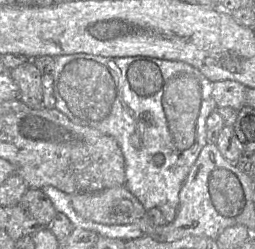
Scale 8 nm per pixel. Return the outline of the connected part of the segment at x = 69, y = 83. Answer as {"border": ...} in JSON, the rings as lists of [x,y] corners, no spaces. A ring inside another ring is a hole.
{"border":[[[85,53],[59,55],[53,58],[54,66],[51,74],[53,76],[55,108],[66,115],[72,122],[96,129],[116,140],[123,154],[125,163],[125,186],[139,200],[145,210],[160,206],[164,203],[178,207],[180,200],[179,192],[182,185],[202,148],[208,143],[206,121],[209,115],[217,109],[216,102],[212,96],[213,82],[207,79],[197,68],[183,61],[158,59],[149,56],[103,57]],[[157,153],[164,155],[165,161],[162,165],[153,163],[152,157]]]}

